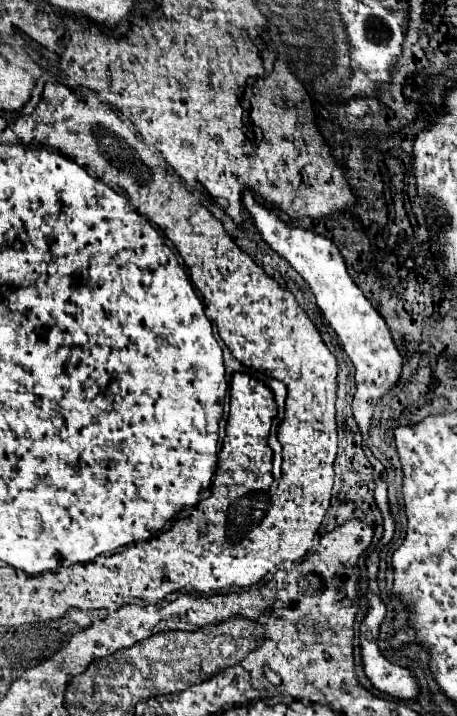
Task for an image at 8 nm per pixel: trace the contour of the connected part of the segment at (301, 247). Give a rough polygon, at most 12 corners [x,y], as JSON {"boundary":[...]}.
{"boundary":[[242,196],[262,240],[310,284],[356,368],[366,436],[402,356],[338,246]]}

